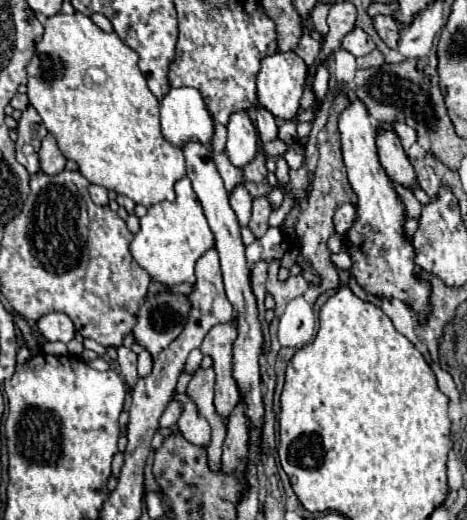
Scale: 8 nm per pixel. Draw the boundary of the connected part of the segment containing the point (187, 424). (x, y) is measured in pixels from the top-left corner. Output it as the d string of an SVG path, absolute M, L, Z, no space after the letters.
M185 393L173 394L172 400L178 401L183 407L183 412L177 422L179 432L195 446L207 448L211 442L209 422L199 414L195 404Z

